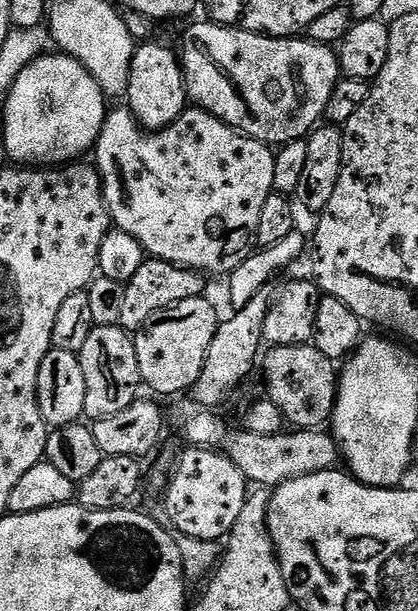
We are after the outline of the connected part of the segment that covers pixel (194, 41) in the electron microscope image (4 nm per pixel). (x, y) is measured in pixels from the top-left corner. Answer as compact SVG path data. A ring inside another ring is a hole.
M205 21L192 25L180 45L189 99L232 128L269 146L283 146L307 137L327 113L333 90L341 79L337 51L302 36L264 36Z

